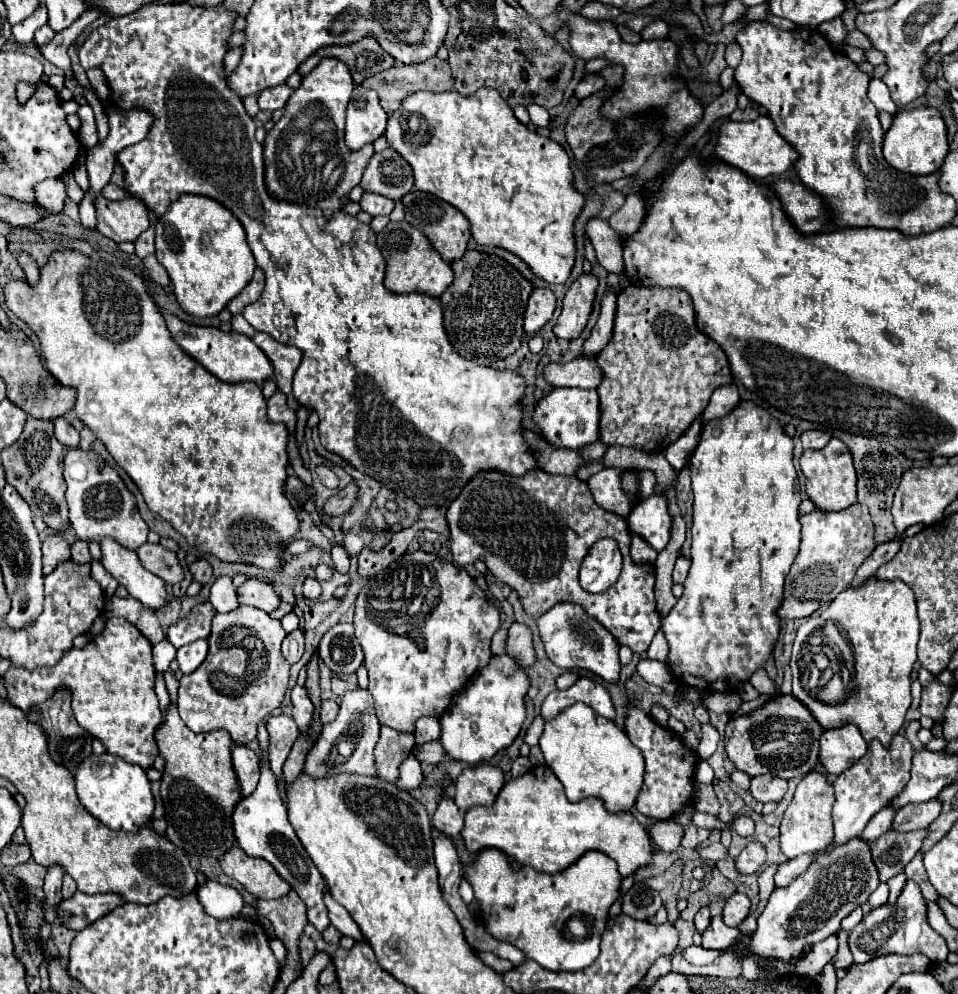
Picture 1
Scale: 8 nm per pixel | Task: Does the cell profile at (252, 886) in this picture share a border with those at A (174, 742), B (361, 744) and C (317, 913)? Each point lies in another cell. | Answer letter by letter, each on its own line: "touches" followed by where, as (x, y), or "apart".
A: touches (227, 851)
B: apart
C: touches (267, 862)

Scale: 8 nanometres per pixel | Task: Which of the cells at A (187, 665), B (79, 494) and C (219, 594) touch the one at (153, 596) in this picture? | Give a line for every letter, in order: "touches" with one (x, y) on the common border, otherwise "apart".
A: apart
B: touches (118, 543)
C: apart

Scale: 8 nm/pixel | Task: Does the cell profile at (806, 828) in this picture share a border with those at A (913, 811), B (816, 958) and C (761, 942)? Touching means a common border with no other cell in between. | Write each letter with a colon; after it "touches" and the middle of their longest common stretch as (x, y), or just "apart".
A: apart
B: apart
C: touches (822, 849)

